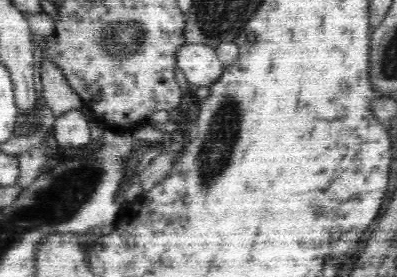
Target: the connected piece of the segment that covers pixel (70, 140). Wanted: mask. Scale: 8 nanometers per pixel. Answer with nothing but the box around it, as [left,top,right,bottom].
[54,110,92,148]

